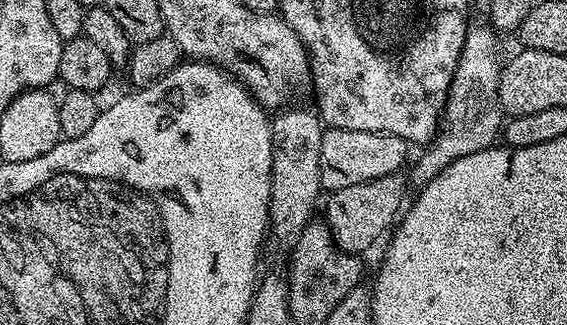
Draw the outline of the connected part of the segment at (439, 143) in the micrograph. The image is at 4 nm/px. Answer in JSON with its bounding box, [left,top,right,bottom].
[409,24,505,187]

